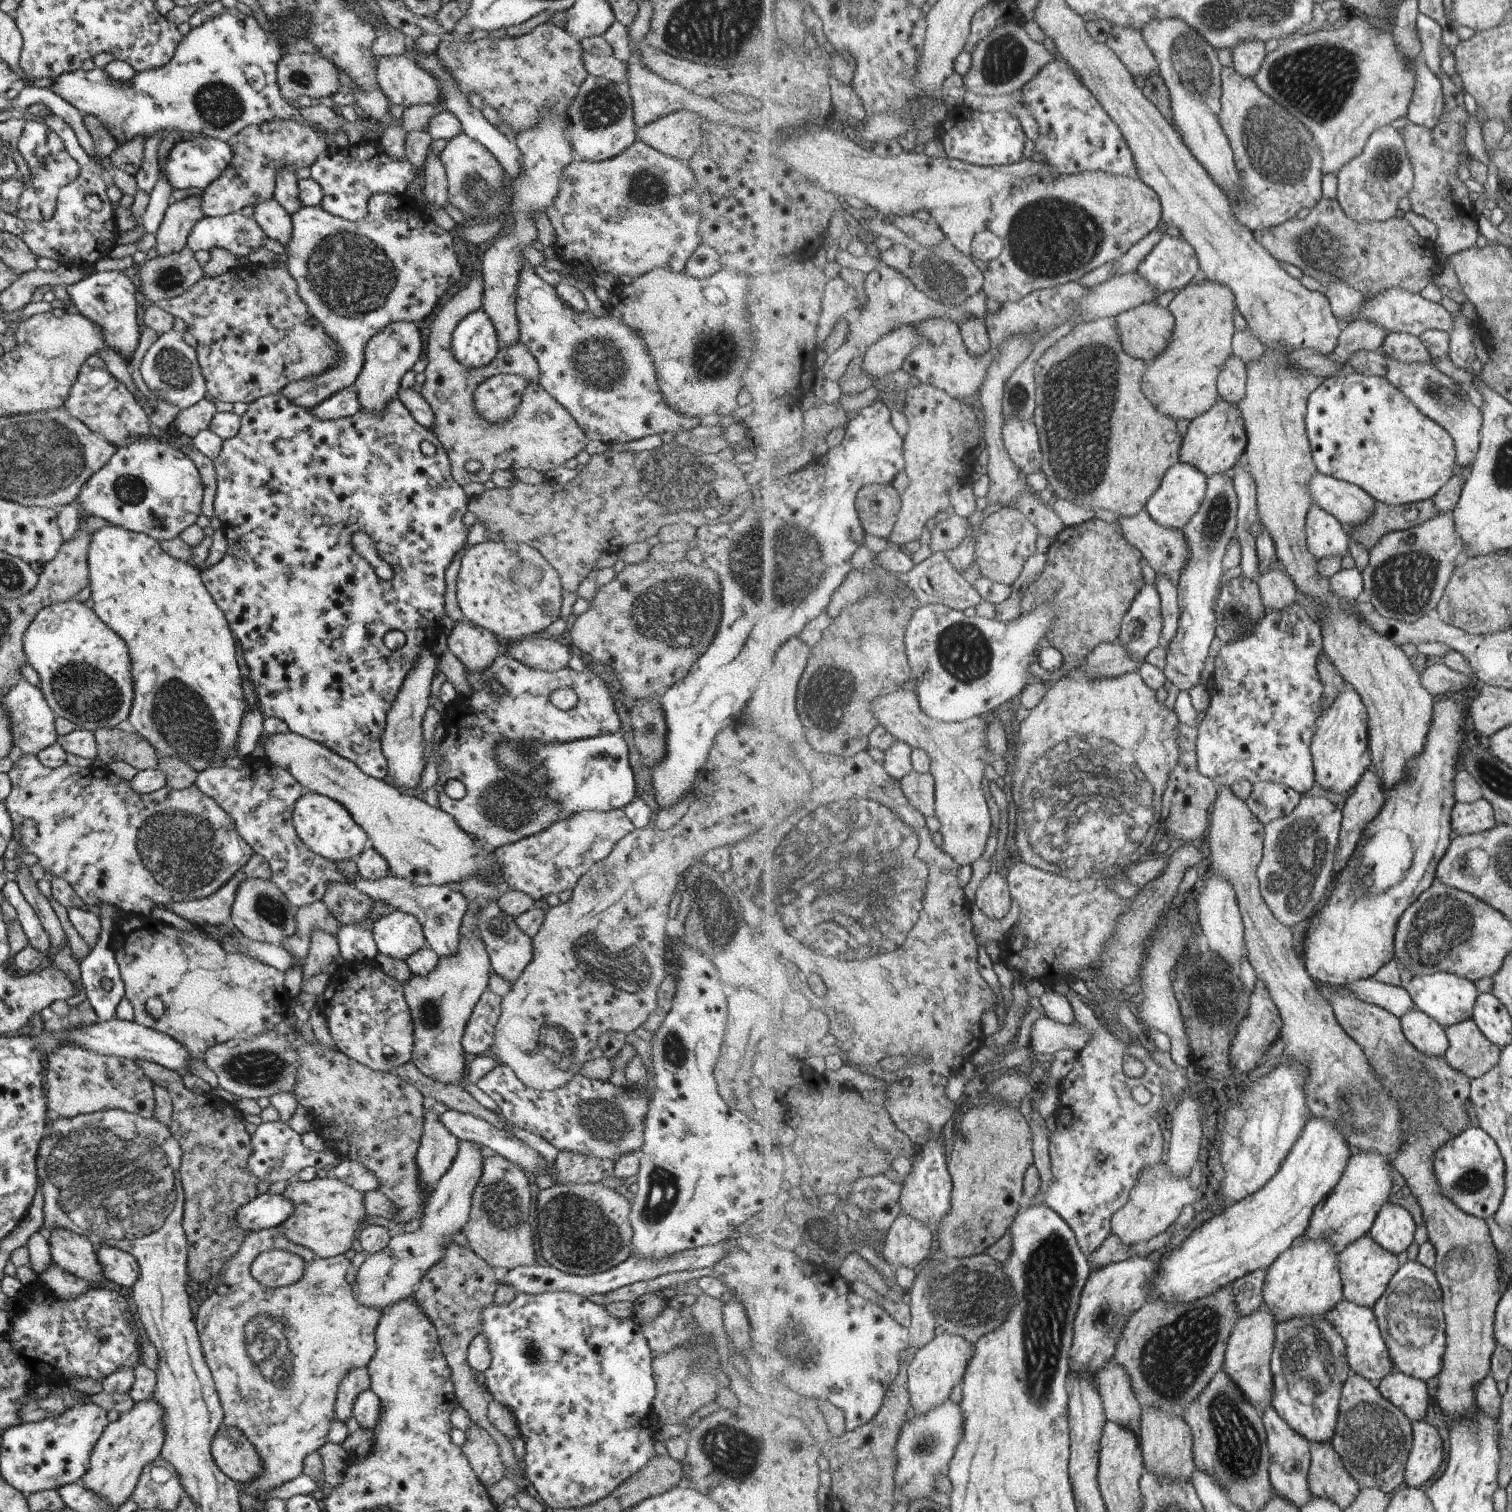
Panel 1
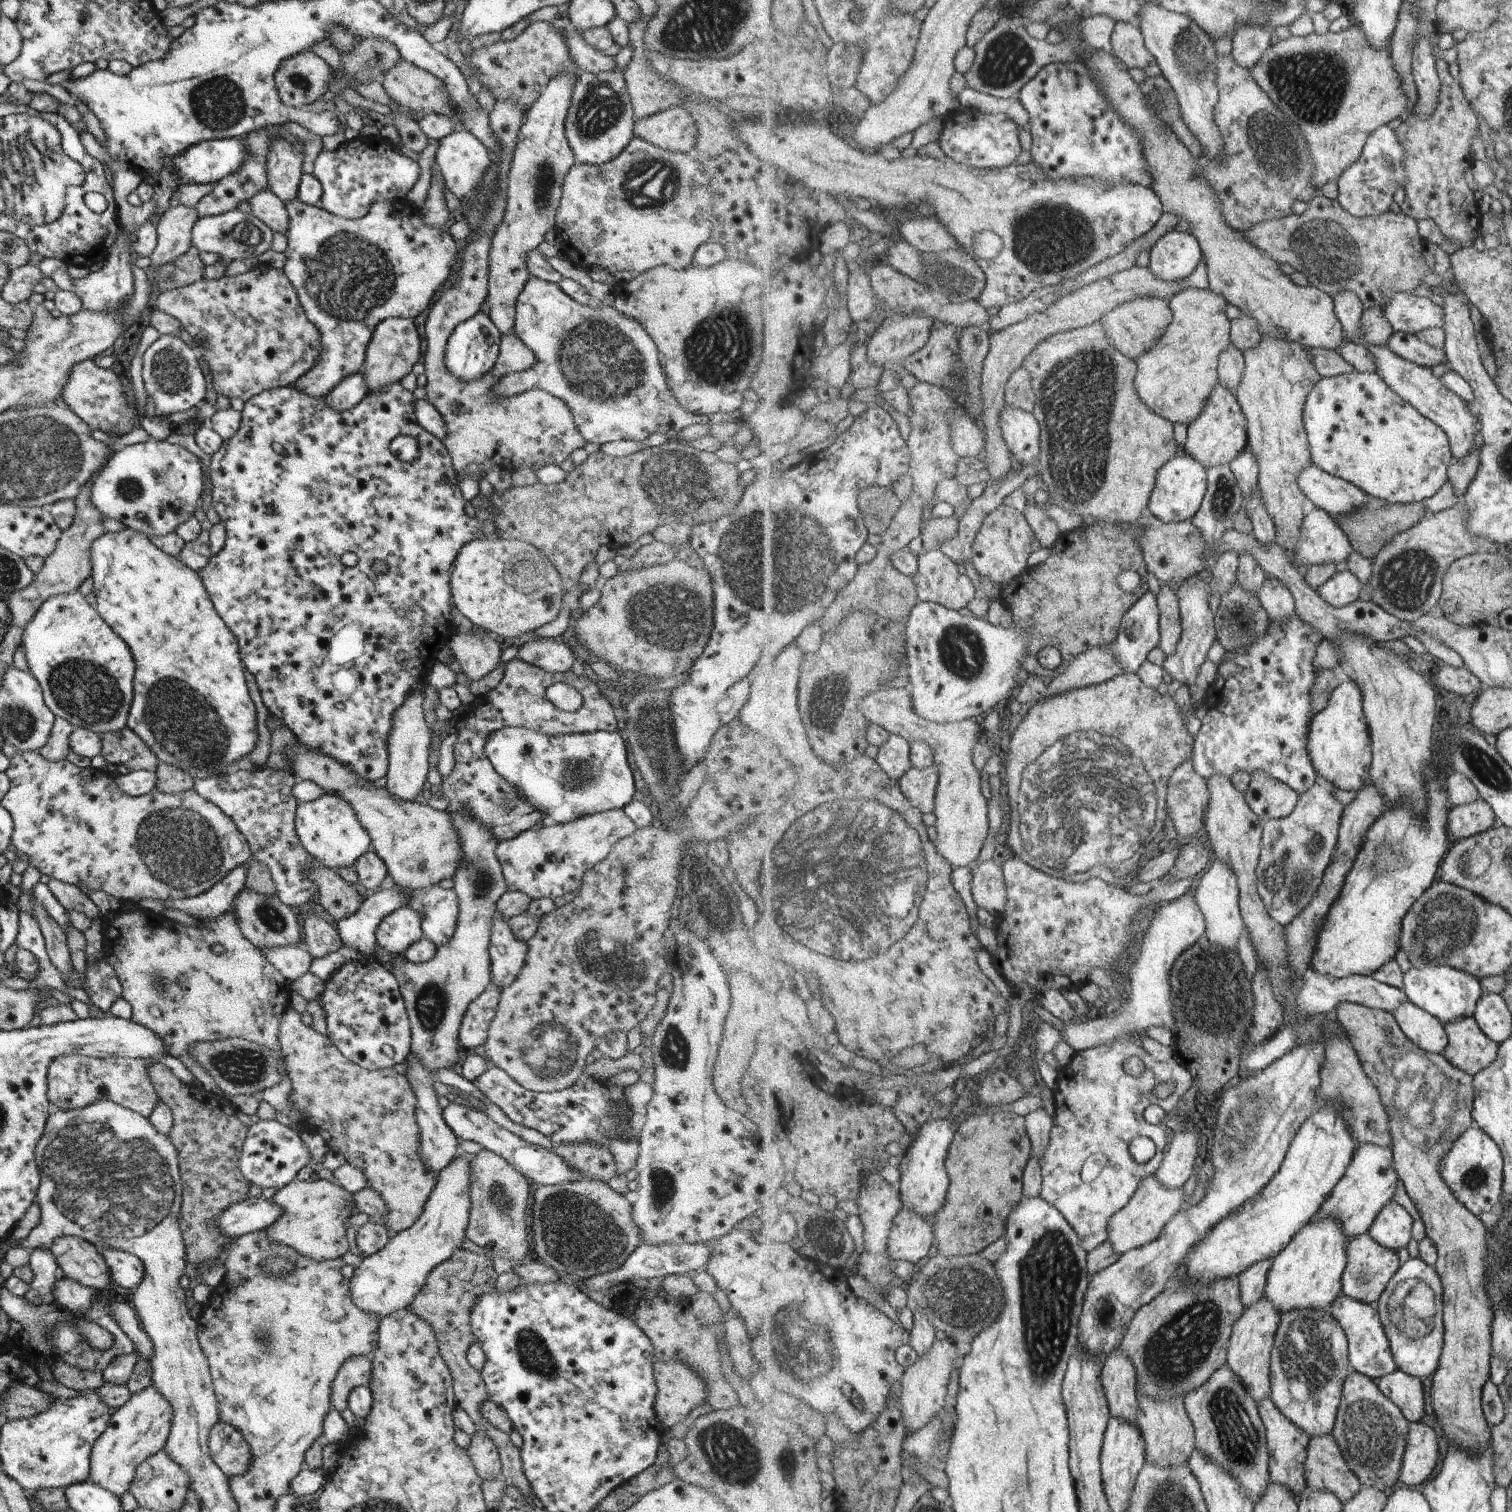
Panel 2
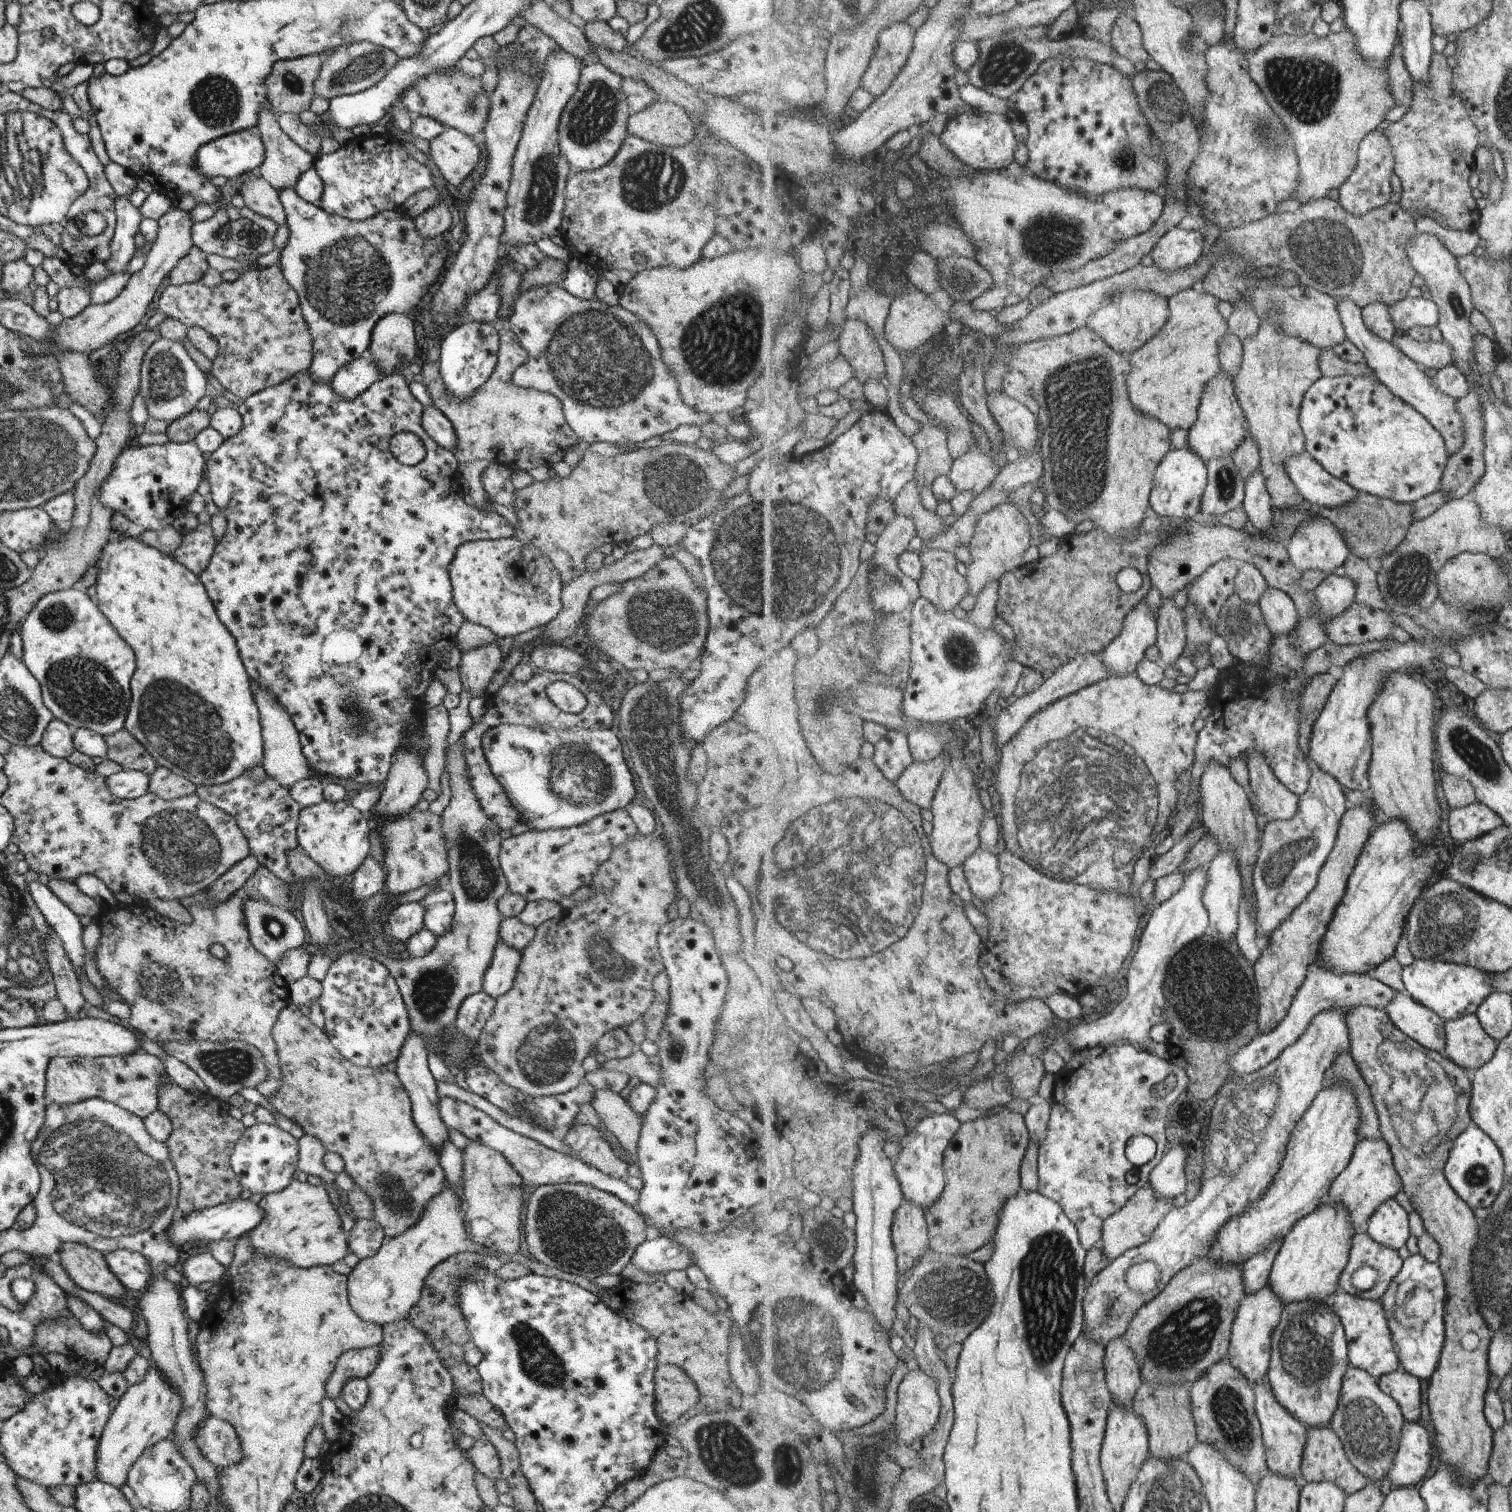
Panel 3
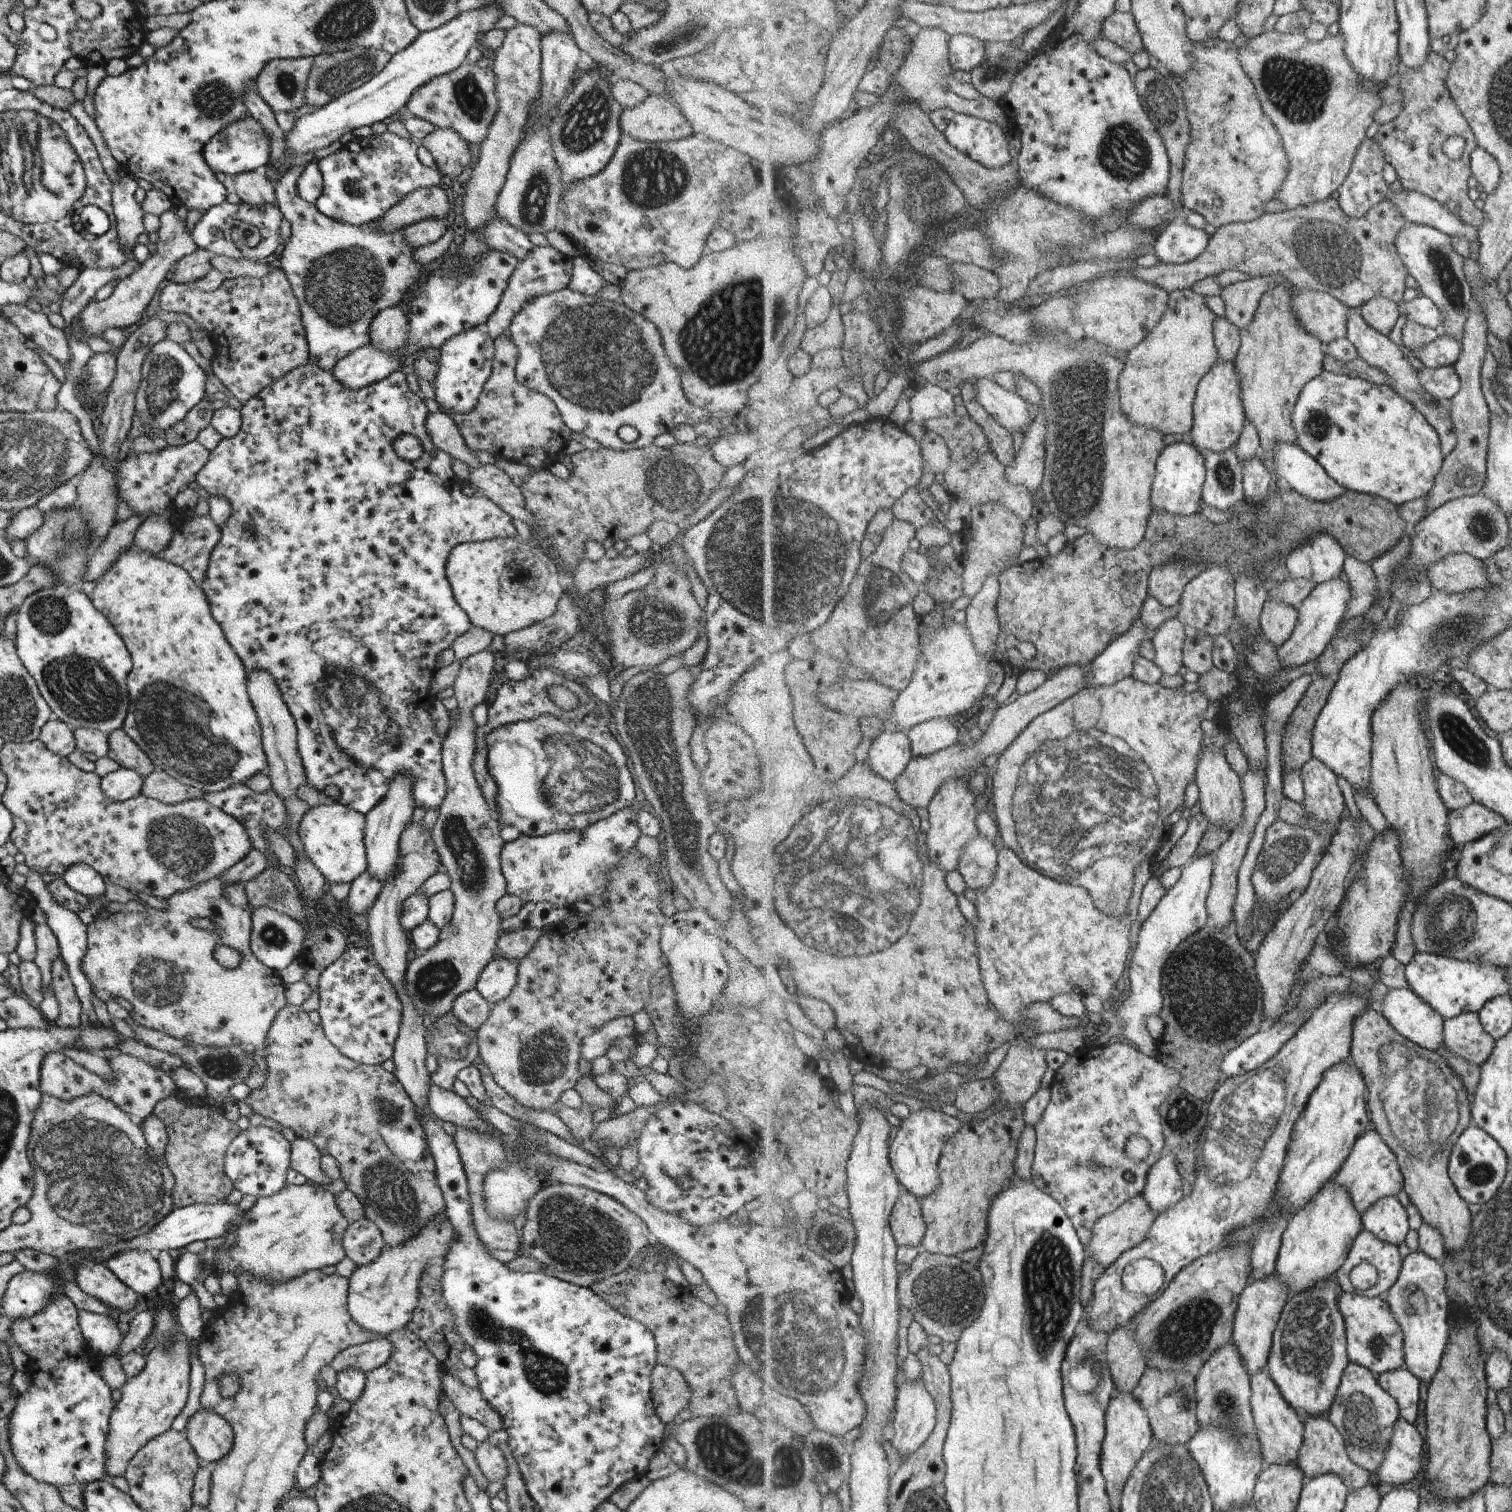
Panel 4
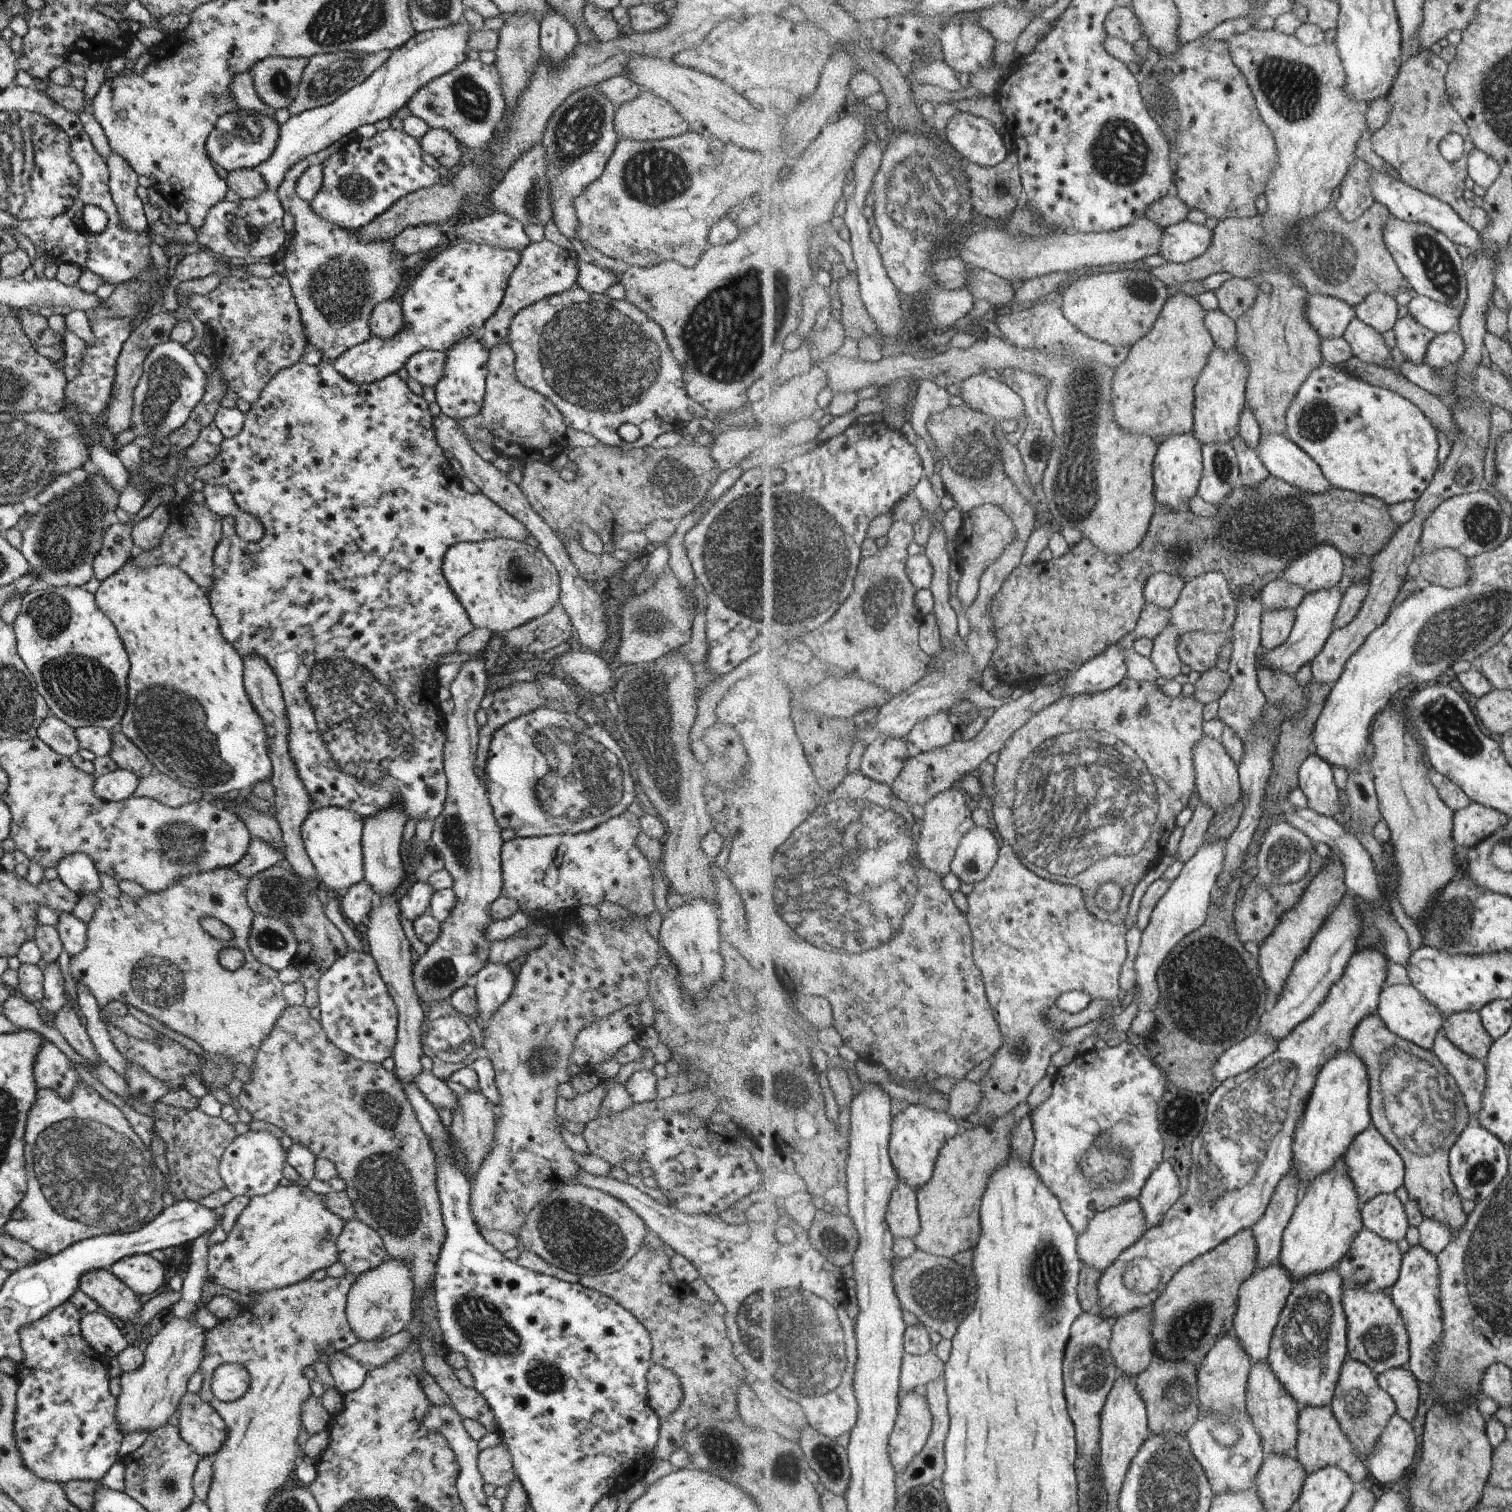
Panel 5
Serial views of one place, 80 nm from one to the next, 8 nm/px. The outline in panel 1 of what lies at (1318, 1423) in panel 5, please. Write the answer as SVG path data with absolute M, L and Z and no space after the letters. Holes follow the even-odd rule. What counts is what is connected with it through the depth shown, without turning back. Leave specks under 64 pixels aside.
M1313 1442L1310 1447L1311 1467L1308 1485L1313 1496L1335 1500L1345 1511L1359 1496L1358 1481L1343 1464L1332 1442Z

